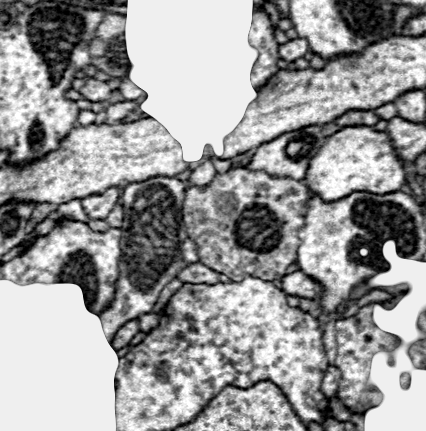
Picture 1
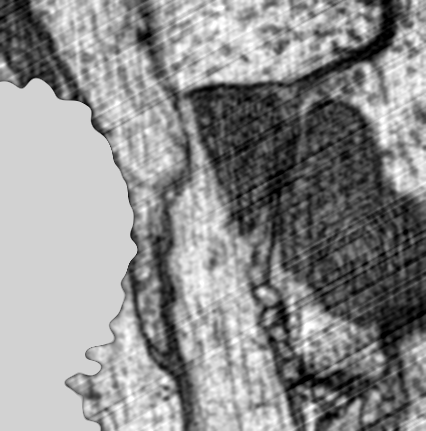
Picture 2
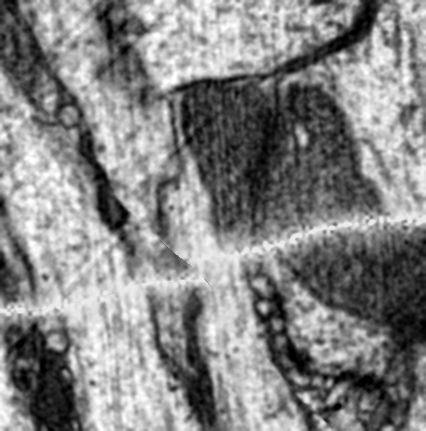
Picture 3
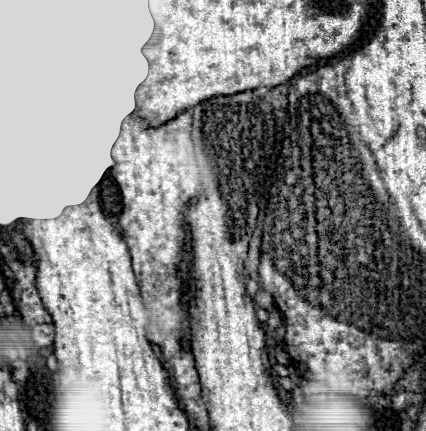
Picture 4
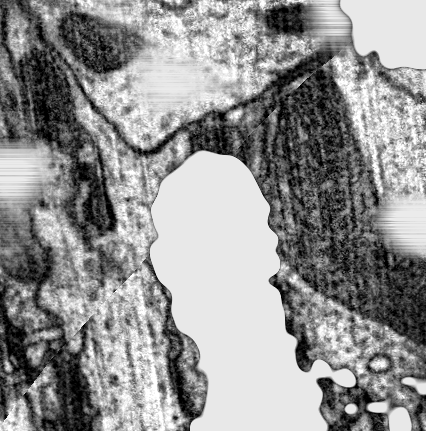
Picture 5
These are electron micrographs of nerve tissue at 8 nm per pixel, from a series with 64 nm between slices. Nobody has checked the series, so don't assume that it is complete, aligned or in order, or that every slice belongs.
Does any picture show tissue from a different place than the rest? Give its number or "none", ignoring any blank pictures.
1

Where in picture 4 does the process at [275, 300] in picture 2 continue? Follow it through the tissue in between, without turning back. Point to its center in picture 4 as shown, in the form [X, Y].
[263, 299]

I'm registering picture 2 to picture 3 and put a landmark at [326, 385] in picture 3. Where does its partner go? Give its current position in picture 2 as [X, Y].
[328, 397]

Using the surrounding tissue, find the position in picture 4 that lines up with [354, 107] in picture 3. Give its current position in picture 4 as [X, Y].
[369, 117]

